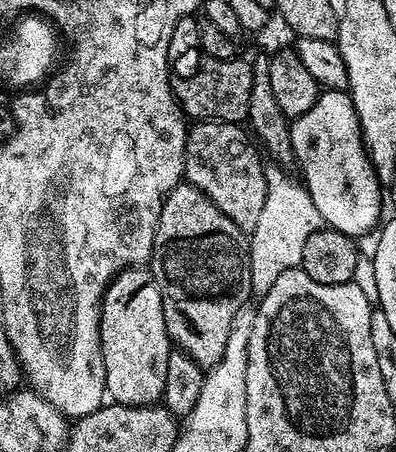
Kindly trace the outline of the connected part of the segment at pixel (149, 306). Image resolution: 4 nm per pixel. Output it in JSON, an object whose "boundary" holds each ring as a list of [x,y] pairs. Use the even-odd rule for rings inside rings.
{"boundary":[[[151,268],[124,269],[108,284],[104,298],[100,300],[100,342],[104,364],[104,387],[107,396],[115,403],[134,406],[157,404],[166,387],[166,359],[174,352],[168,340],[166,319],[162,311],[162,291],[154,279]]]}

